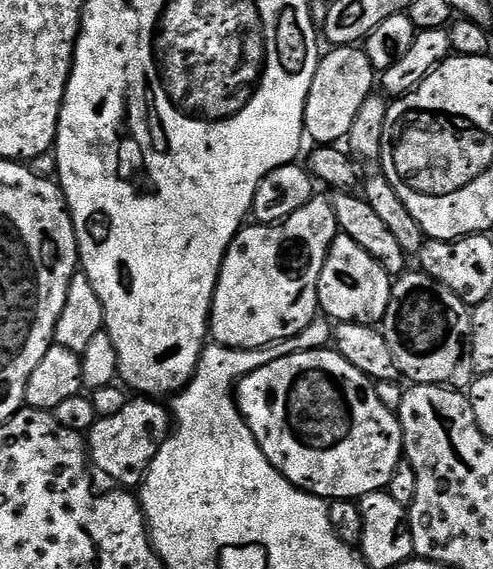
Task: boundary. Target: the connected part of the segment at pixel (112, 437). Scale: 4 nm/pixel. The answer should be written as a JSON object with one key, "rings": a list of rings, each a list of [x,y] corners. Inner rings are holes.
{"rings":[[[155,399],[135,400],[139,401],[121,406],[108,417],[100,416],[86,434],[89,457],[94,468],[112,477],[119,487],[135,487],[142,482],[147,475],[147,468],[173,429],[173,417],[166,404]]]}

